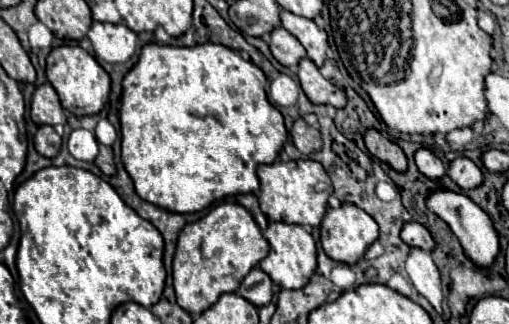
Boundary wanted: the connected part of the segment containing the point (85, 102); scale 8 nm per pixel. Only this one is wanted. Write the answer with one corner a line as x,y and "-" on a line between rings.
59,46
53,48
47,56
47,80
59,94
61,106
75,116
91,116
99,114
103,104
107,102
111,80
109,74
99,66
99,62
85,52
81,46

